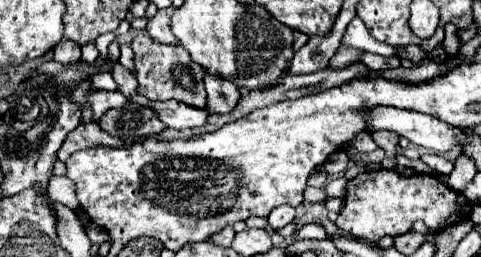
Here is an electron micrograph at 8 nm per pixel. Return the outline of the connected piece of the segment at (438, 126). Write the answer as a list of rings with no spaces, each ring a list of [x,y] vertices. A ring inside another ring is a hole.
[[[378,106],[370,118],[370,130],[366,132],[376,132],[376,130],[390,130],[396,132],[398,136],[408,138],[412,144],[422,146],[432,150],[434,154],[442,154],[458,142],[464,142],[464,136],[460,130],[452,128],[450,124],[430,118],[430,114],[418,114],[412,110],[394,110],[394,106]]]

